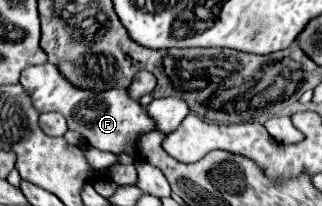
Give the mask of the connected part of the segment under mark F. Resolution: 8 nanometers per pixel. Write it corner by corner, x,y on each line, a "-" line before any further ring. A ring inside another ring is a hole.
54,63
28,67
20,77
20,85
24,87
26,95
32,99
32,105
38,113
44,111
62,113
66,117
68,129
80,133
90,147
96,147
100,151
110,151
110,153
126,151
130,157
136,157
138,137
154,129
154,123
148,117
146,109
138,101
134,101
126,89
114,87
106,91
94,91
94,89
76,87
62,75
58,65

